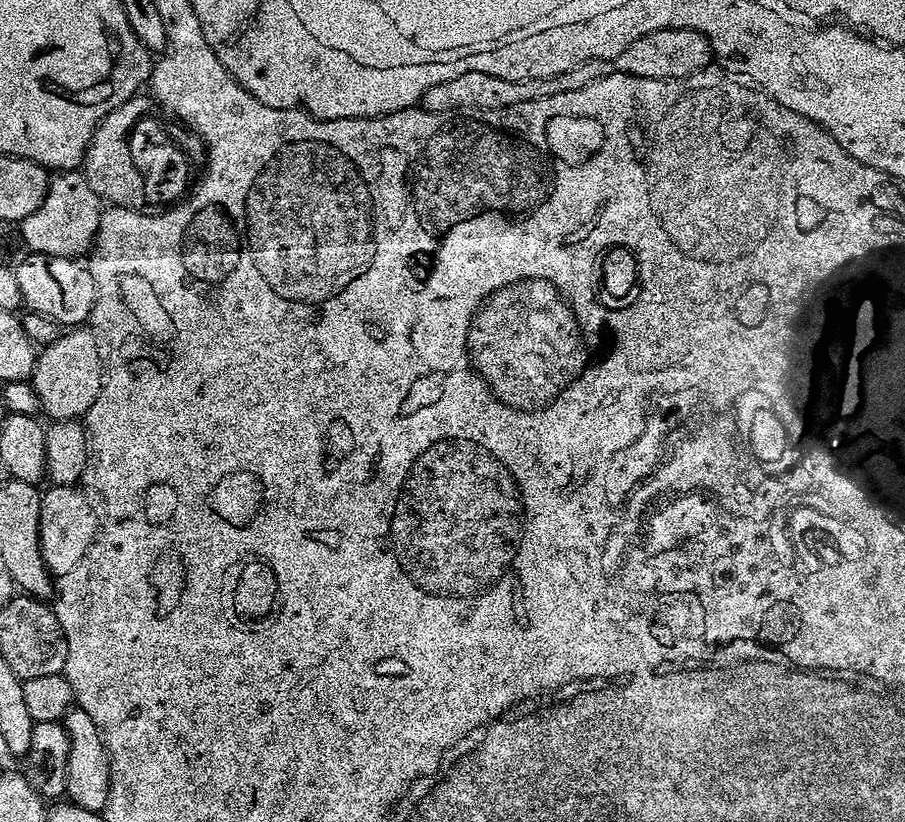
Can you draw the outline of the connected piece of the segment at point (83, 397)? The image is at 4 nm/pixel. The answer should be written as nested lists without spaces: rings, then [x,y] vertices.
[[[72,330],[67,334],[53,339],[48,349],[41,351],[36,363],[36,374],[30,383],[36,389],[43,415],[49,416],[49,421],[63,422],[66,420],[79,421],[87,417],[88,411],[94,406],[94,402],[100,397],[101,390],[106,382],[104,373],[104,361],[100,356],[100,344],[95,331]]]

